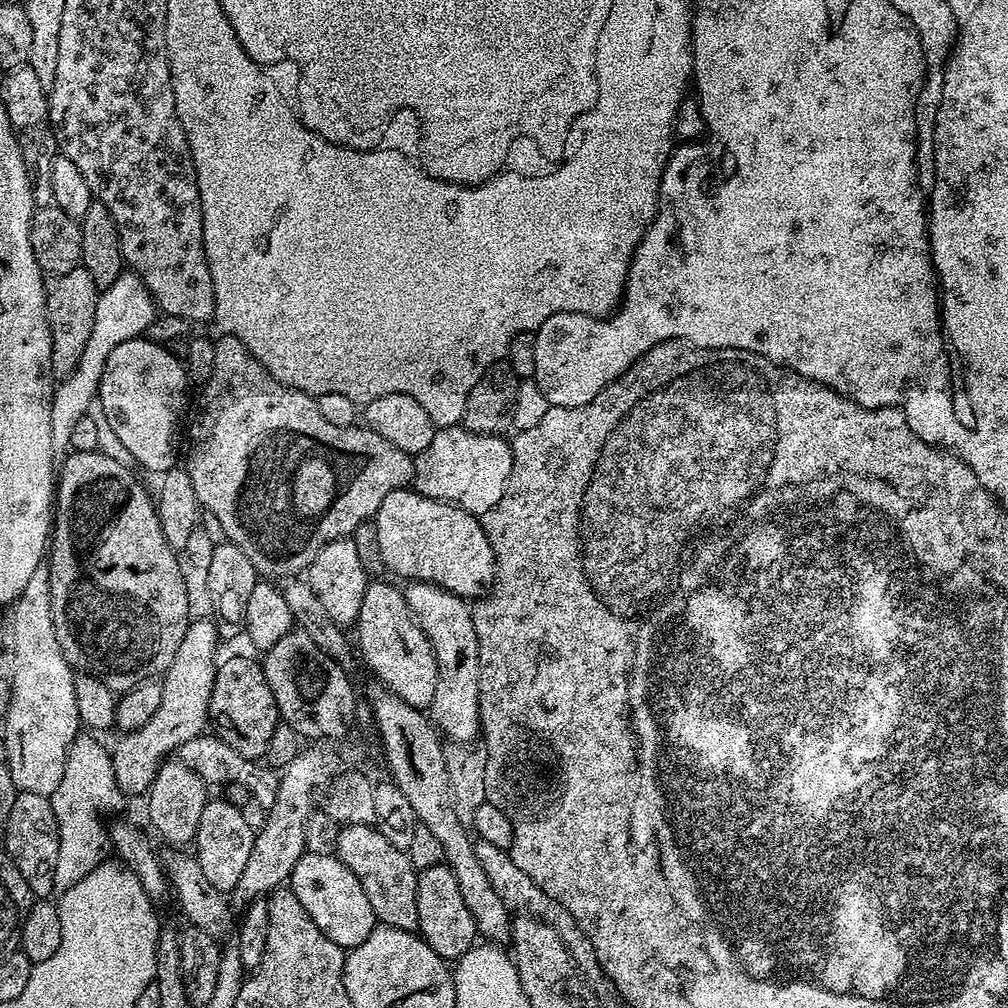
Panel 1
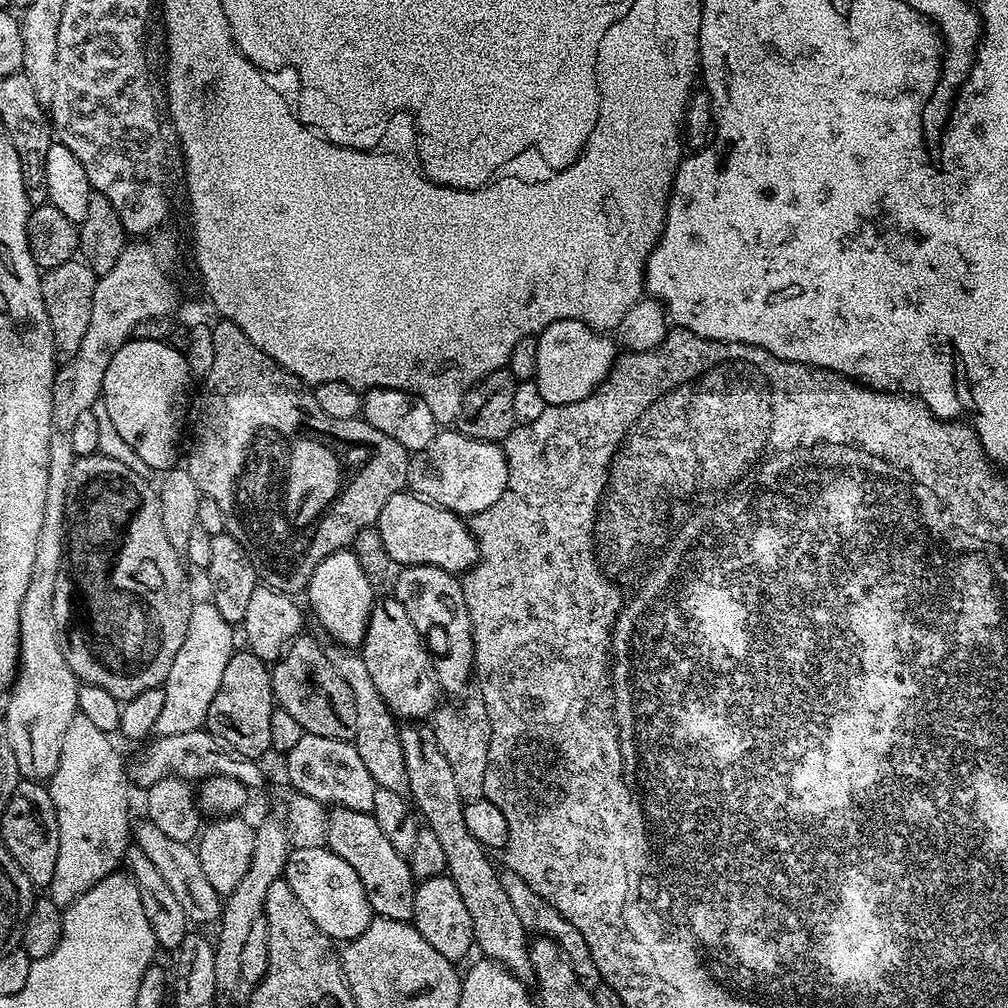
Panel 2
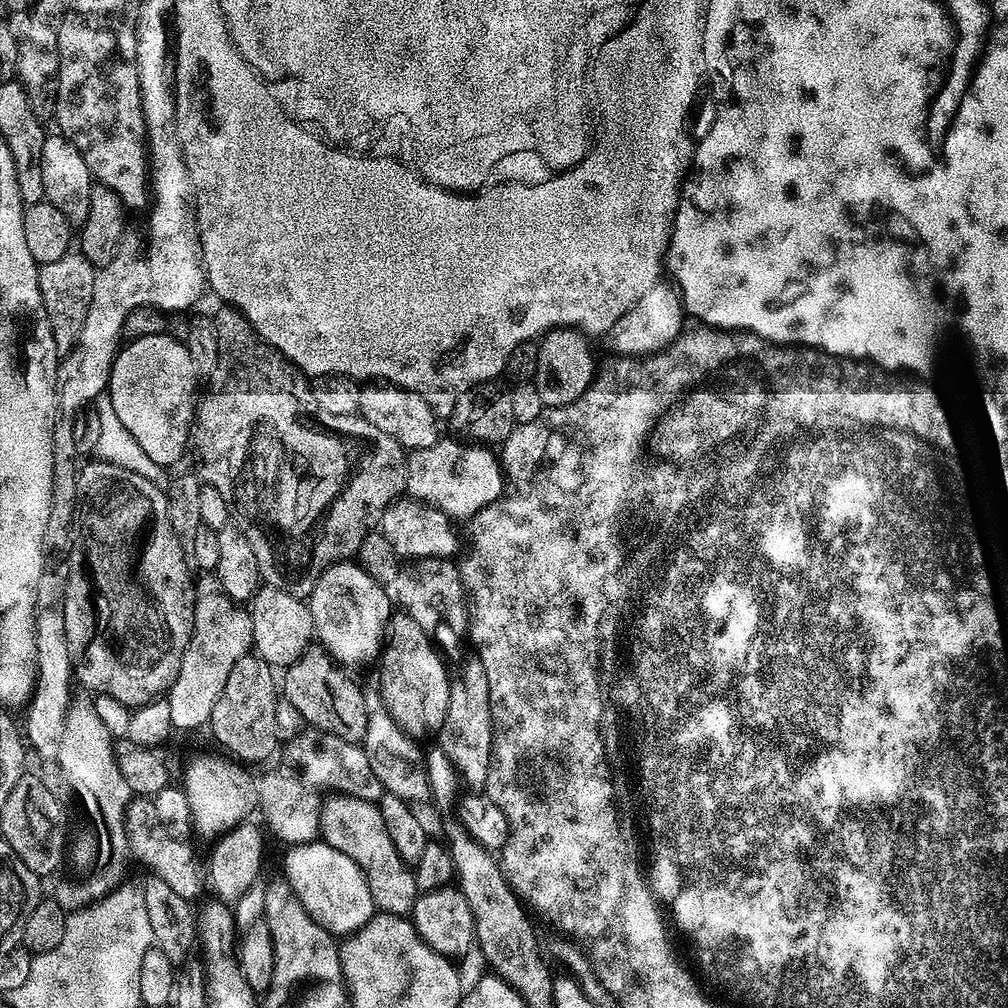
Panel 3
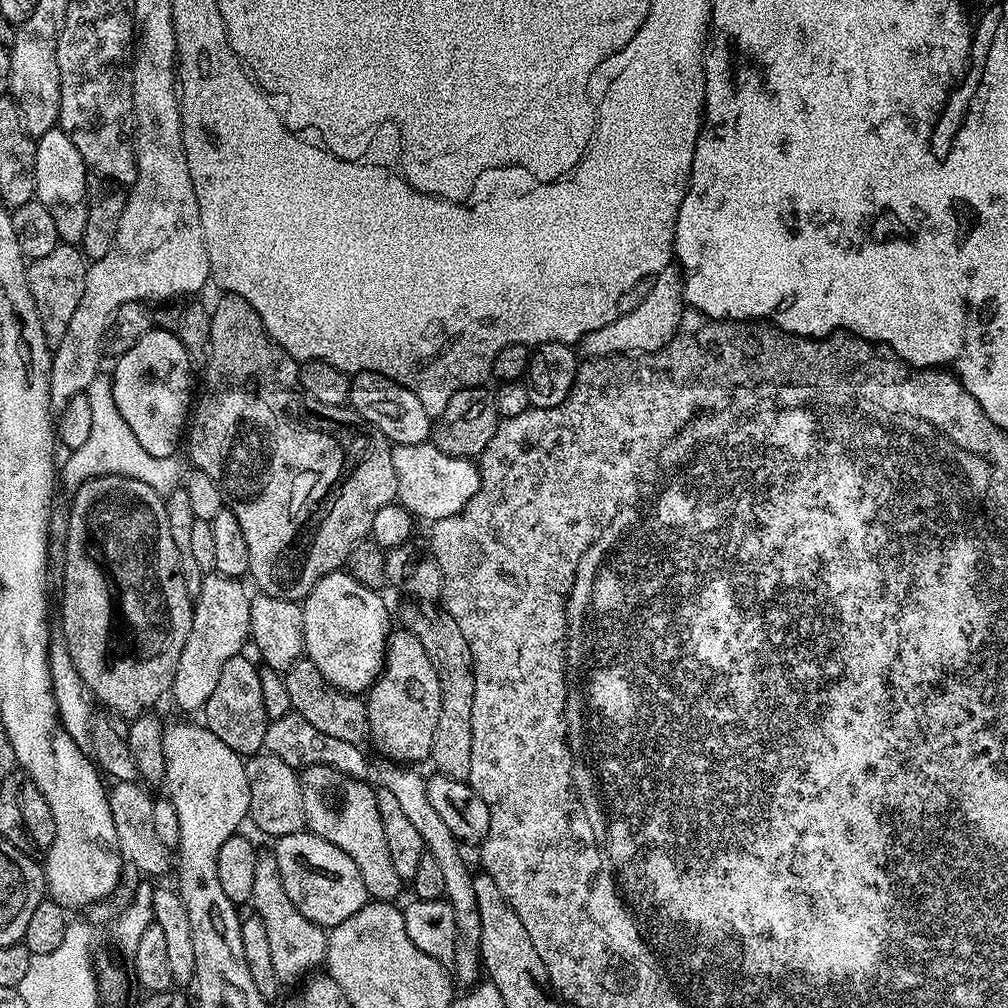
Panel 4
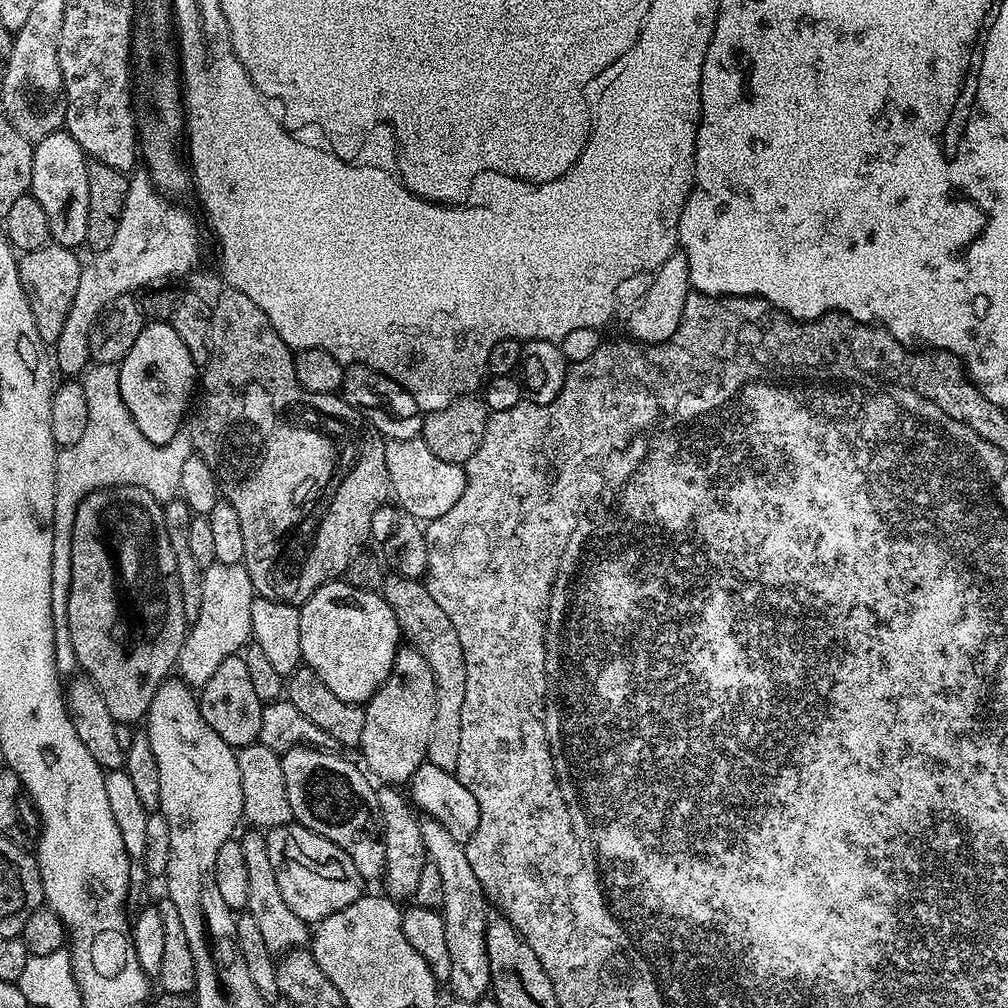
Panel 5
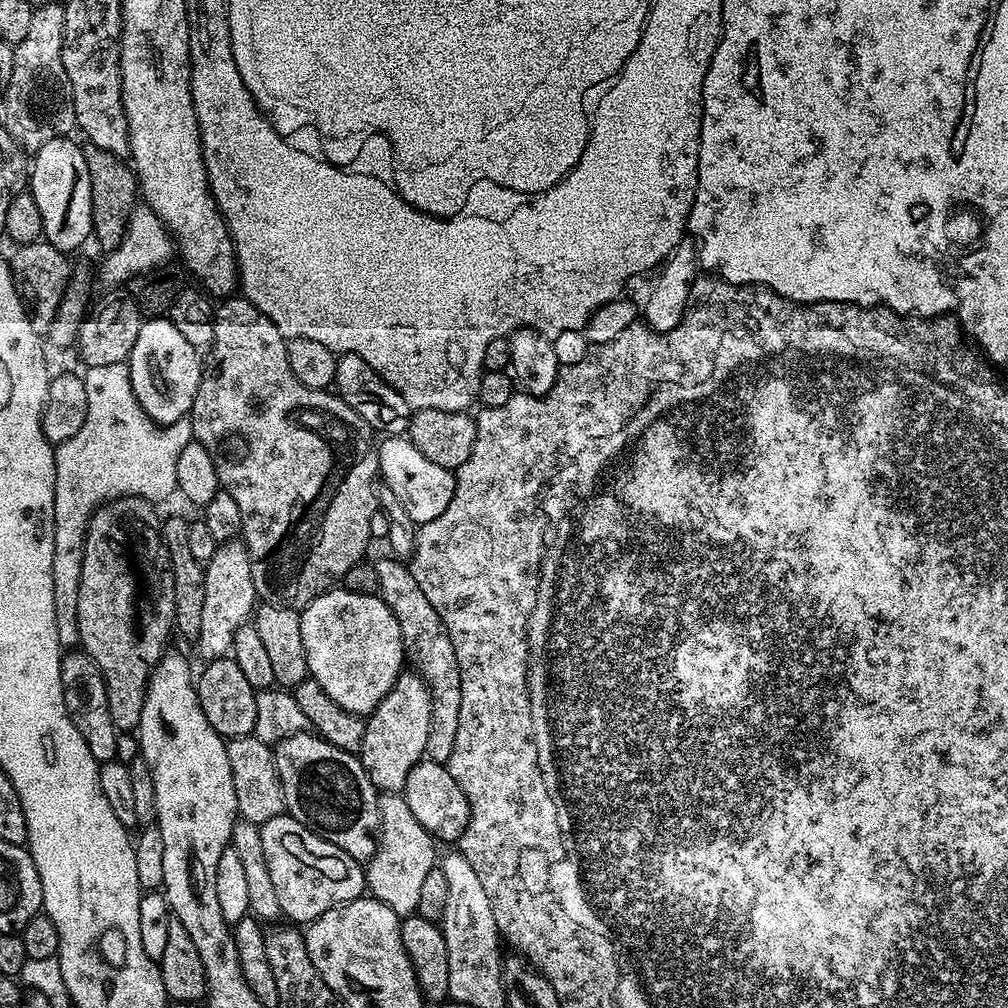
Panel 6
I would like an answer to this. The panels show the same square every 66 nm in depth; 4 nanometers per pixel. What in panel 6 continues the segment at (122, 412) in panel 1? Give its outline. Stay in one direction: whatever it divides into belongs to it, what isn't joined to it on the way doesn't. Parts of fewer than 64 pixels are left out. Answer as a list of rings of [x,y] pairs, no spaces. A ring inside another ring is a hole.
[[[148,318],[138,330],[138,338],[126,361],[130,370],[132,395],[144,413],[157,426],[167,426],[184,420],[192,411],[202,375],[201,353],[186,342],[183,334],[167,318]]]

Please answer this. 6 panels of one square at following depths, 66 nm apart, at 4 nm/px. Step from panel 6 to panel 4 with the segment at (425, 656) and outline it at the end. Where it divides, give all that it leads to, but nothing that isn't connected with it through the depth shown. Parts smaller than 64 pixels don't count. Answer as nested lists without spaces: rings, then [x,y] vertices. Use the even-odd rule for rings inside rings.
[[[408,602],[400,612],[399,623],[422,642],[426,654],[430,654],[430,662],[434,662],[434,670],[438,674],[438,682],[442,690],[442,702],[438,714],[438,726],[434,730],[431,763],[436,763],[443,775],[457,781],[468,779],[470,770],[470,721],[474,704],[474,670],[470,646],[466,646],[466,634],[458,630],[458,622],[450,615],[423,612],[421,605]]]

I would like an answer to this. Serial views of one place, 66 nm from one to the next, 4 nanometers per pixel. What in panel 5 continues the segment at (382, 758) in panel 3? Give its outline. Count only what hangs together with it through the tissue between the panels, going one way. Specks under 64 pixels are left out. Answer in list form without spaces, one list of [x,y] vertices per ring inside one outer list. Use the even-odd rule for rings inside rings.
[[[424,816],[420,820],[422,830],[422,846],[424,855],[434,866],[438,866],[438,871],[442,878],[442,902],[440,908],[446,922],[446,947],[450,949],[450,978],[446,981],[447,987],[452,987],[451,995],[458,1000],[482,1000],[489,995],[492,987],[490,978],[490,958],[486,958],[486,926],[490,919],[489,901],[484,895],[482,886],[478,878],[474,875],[474,869],[470,867],[470,858],[466,858],[464,844],[455,840],[450,835],[450,830],[442,826],[434,818]]]

